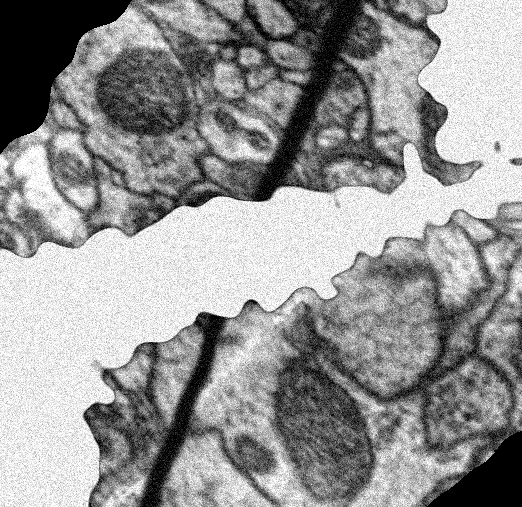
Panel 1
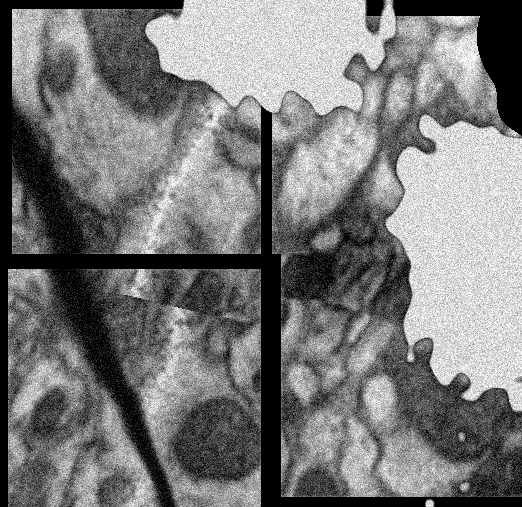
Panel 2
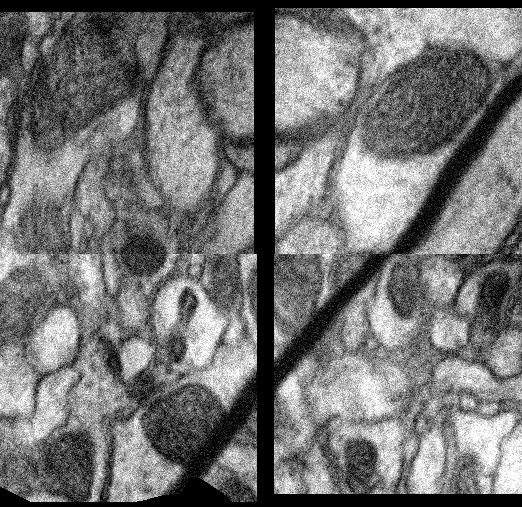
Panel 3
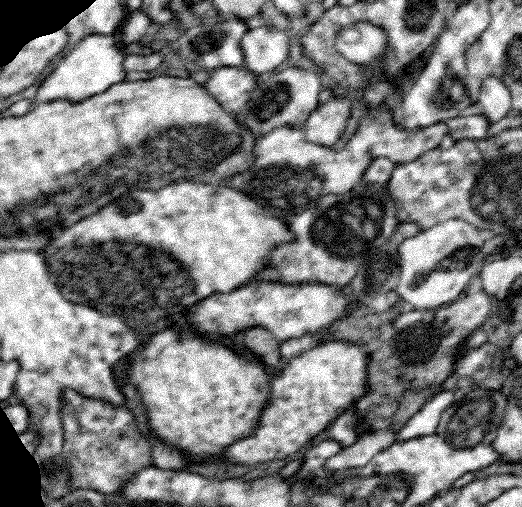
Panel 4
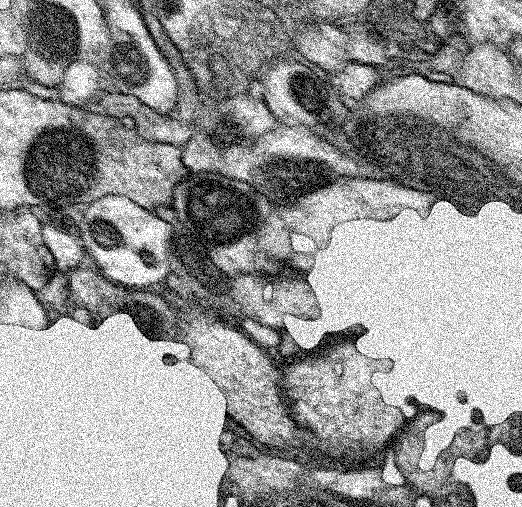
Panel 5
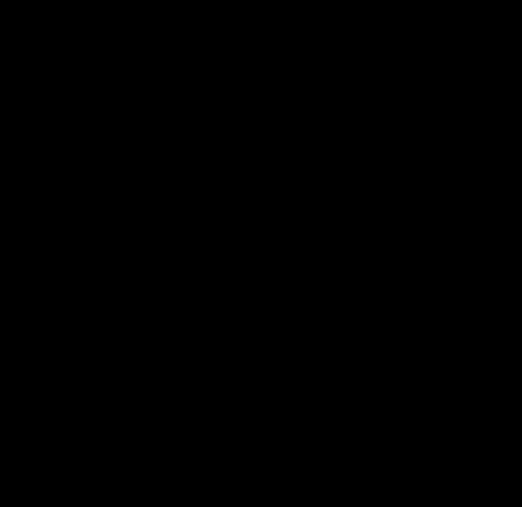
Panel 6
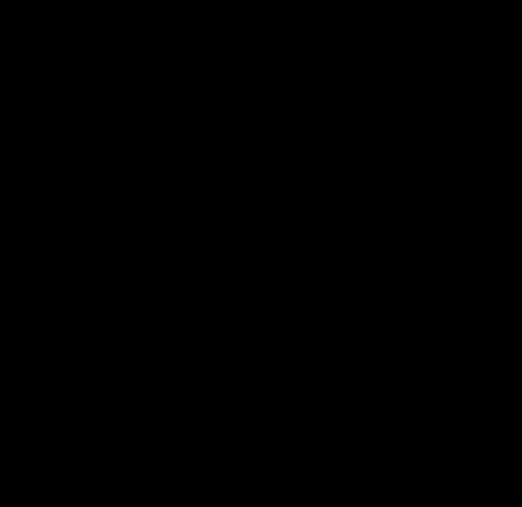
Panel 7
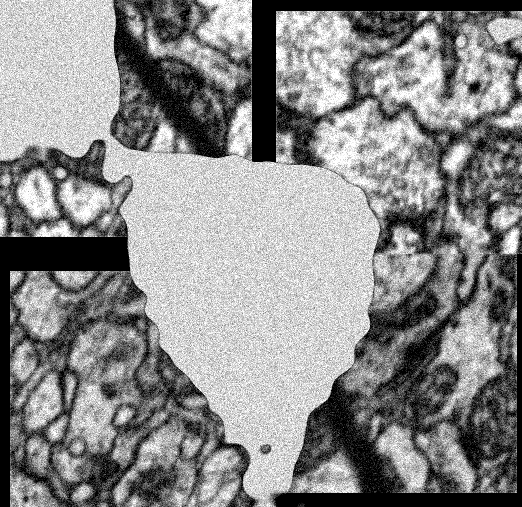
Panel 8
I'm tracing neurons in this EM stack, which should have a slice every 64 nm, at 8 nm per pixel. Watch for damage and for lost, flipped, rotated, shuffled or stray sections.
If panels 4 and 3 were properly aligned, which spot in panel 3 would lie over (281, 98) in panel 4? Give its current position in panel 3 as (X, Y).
(398, 298)

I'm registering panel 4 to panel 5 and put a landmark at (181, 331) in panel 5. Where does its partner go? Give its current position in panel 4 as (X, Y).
(377, 349)

